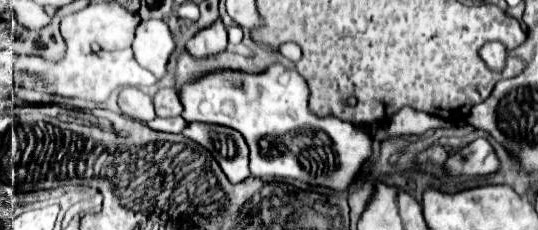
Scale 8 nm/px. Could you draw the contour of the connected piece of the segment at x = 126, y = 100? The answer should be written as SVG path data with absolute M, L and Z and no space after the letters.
M123 88L119 92L117 104L121 108L121 112L133 120L139 122L149 122L155 118L155 110L153 110L153 98L145 92L141 92L139 88Z

